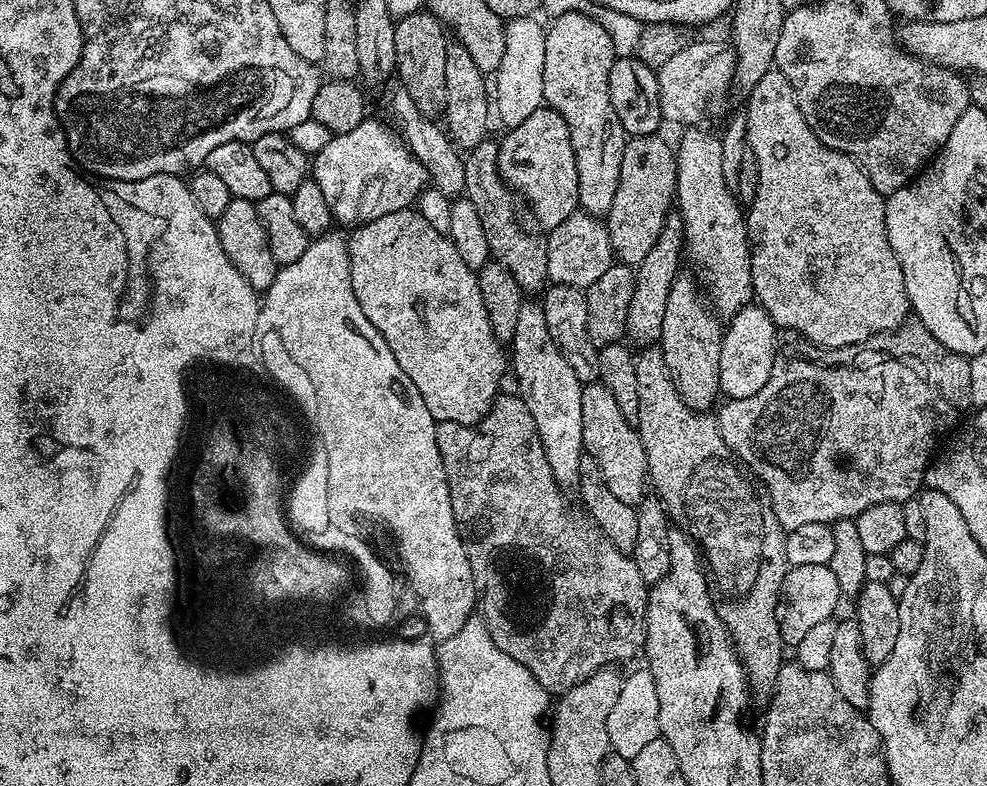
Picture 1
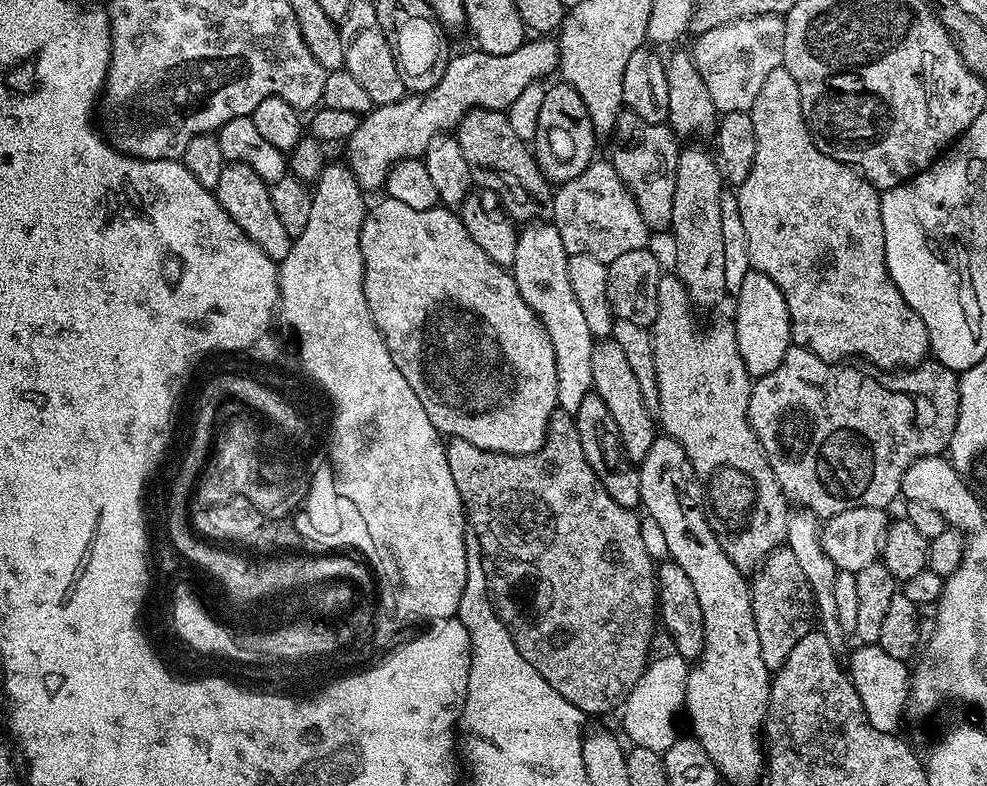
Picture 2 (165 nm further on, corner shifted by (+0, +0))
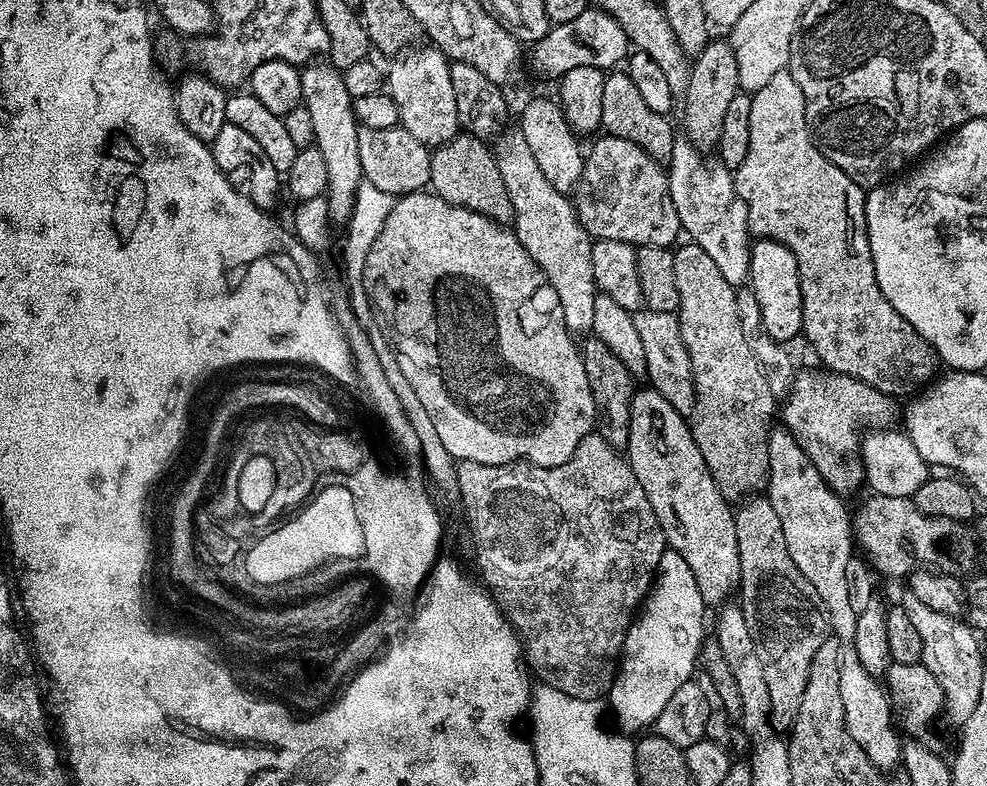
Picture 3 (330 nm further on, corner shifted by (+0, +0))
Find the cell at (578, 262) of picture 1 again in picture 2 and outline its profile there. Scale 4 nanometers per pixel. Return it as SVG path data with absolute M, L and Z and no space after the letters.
M593 159L578 178L555 189L550 220L558 234L562 234L562 246L569 256L588 254L609 265L614 258L626 254L626 250L649 247L650 229L612 163L600 159Z

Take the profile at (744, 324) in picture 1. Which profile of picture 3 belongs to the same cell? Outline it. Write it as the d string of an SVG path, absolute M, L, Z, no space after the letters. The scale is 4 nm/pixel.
M757 239L750 248L747 283L754 298L758 298L758 310L762 310L762 326L770 338L787 342L801 335L802 286L798 274L798 262L794 254L782 242Z

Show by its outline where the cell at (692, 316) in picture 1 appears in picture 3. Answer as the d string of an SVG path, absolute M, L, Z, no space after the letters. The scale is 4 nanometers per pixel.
M709 39L703 50L696 53L690 64L688 85L682 93L684 100L684 132L683 135L698 149L715 149L720 142L722 118L730 102L738 94L740 79L736 59L732 53L731 43L727 39Z

